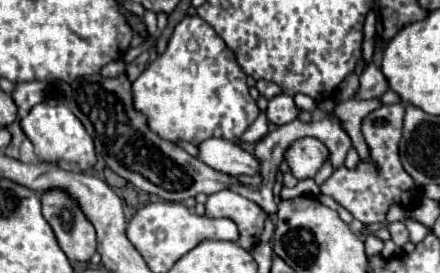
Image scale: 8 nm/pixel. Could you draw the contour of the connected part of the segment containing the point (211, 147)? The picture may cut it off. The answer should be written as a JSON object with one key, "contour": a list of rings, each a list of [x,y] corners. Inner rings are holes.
{"contour":[[[206,139],[198,145],[198,149],[200,149],[198,155],[200,161],[230,177],[238,177],[238,175],[252,177],[260,173],[260,161],[228,139]]]}

